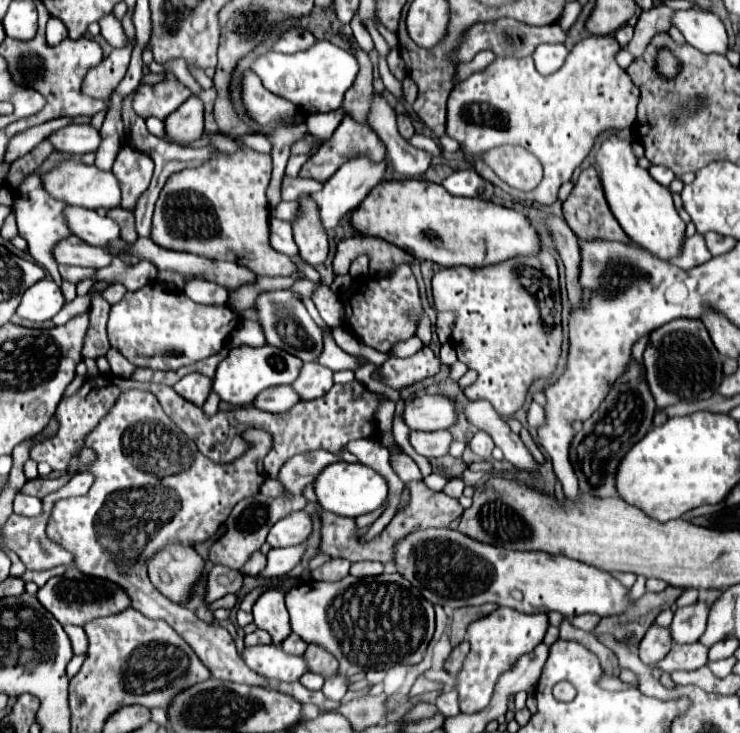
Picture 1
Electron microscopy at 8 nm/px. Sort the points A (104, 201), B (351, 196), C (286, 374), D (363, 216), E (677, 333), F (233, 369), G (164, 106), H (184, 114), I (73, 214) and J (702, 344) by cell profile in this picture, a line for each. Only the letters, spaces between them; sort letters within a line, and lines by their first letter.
A
B
C F
D
E J
G
H
I

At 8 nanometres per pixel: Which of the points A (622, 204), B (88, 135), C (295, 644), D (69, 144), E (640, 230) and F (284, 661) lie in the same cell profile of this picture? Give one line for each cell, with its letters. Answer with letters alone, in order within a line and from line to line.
A E
B D
C
F

